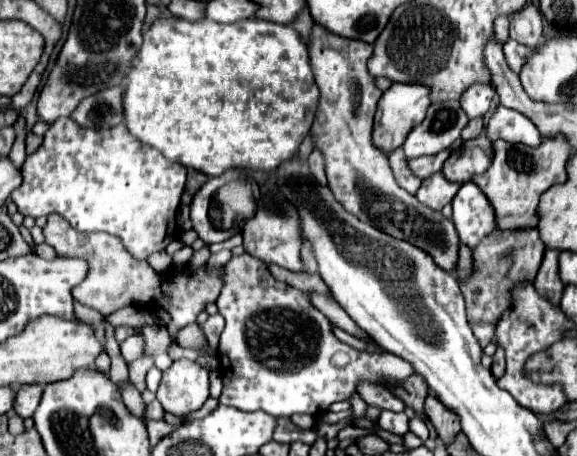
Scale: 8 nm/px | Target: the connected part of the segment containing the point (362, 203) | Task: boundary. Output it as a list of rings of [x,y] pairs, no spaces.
[[[314,25],[310,45],[310,65],[320,89],[318,119],[312,123],[314,145],[326,157],[326,177],[336,199],[346,211],[360,221],[374,225],[376,229],[404,239],[418,249],[424,249],[436,265],[454,273],[458,265],[460,239],[452,219],[440,211],[432,211],[422,205],[414,195],[404,191],[392,175],[386,153],[372,143],[372,119],[376,113],[382,91],[374,85],[374,77],[368,73],[366,63],[372,55],[372,45],[364,41],[352,41]]]

